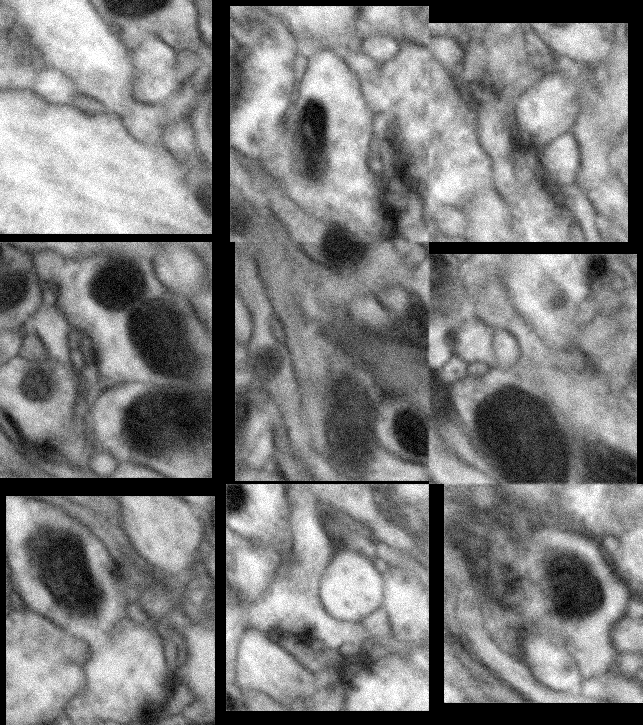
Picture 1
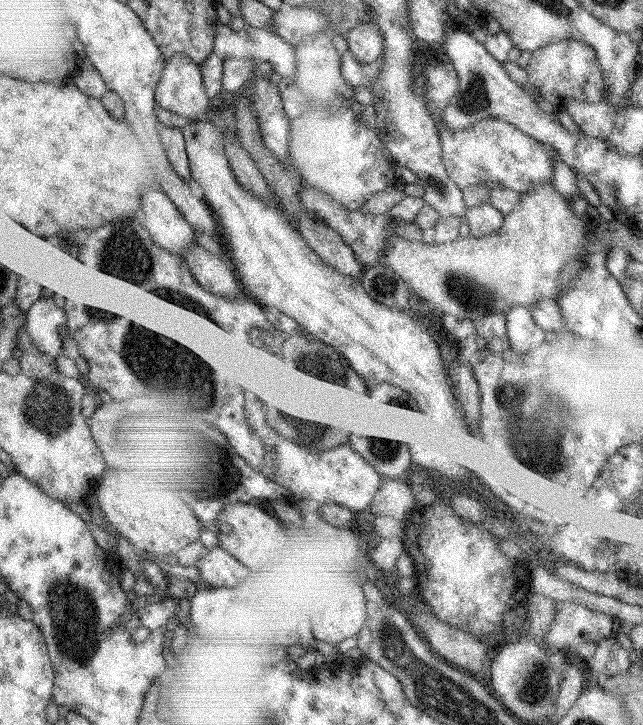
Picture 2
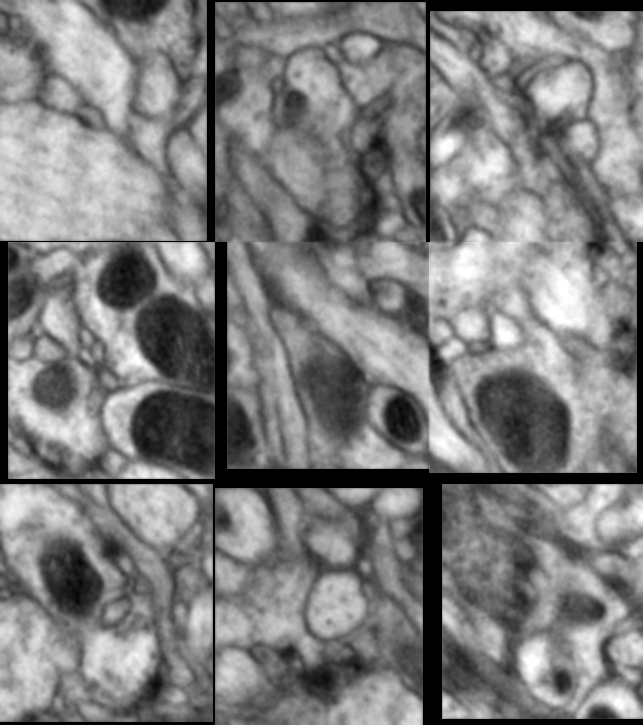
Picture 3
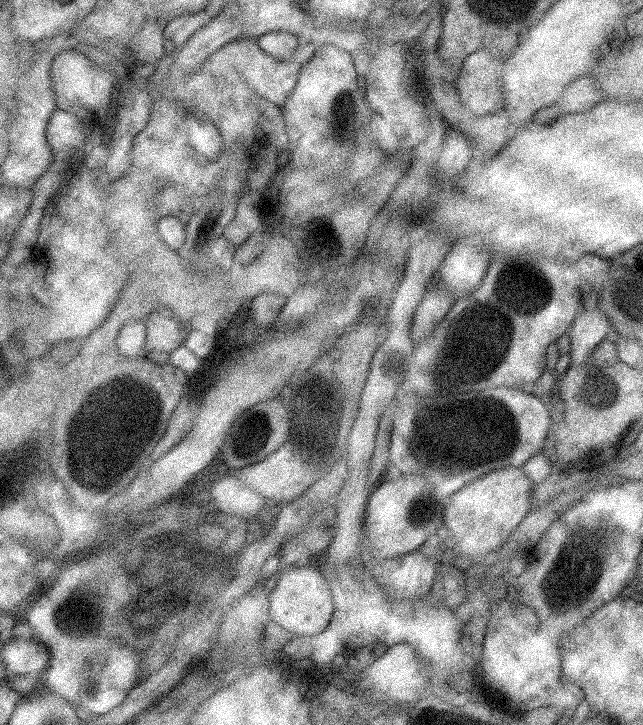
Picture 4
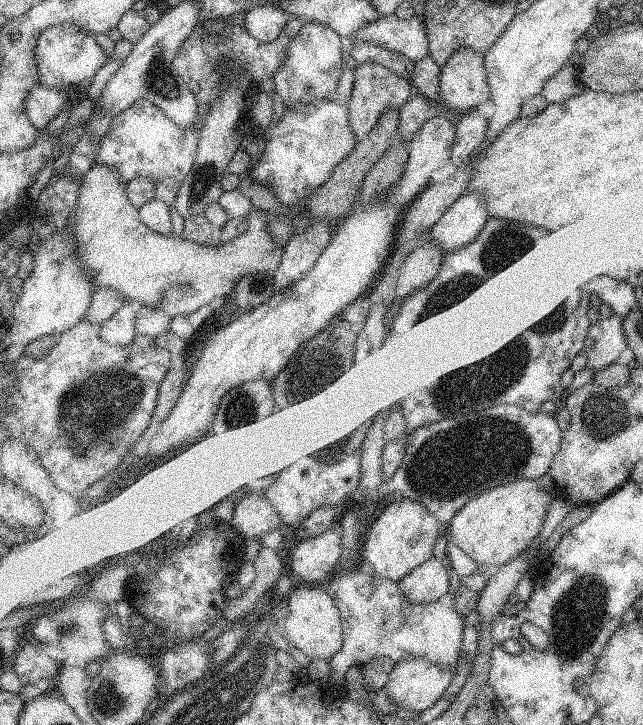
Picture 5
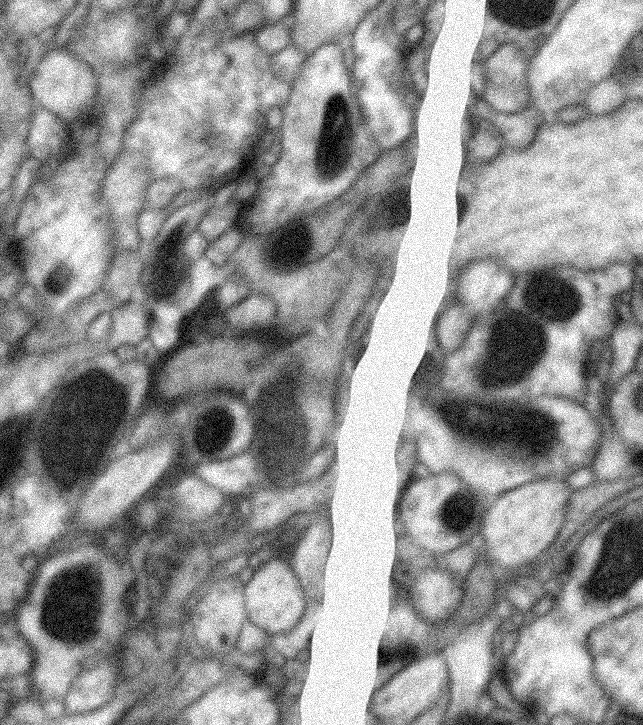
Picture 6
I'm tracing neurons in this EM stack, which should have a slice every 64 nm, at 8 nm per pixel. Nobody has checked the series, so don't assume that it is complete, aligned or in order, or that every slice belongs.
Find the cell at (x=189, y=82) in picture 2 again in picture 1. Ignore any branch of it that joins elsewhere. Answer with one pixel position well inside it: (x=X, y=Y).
(x=153, y=73)

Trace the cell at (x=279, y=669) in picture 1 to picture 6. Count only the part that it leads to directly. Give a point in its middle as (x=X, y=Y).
(x=411, y=692)

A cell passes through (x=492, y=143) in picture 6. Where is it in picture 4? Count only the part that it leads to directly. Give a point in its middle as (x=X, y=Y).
(x=457, y=156)

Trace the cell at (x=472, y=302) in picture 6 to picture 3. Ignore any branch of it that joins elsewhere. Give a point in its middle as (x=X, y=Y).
(x=179, y=249)

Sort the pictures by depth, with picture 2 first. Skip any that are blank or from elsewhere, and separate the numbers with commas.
2, 5, 3, 4, 1, 6

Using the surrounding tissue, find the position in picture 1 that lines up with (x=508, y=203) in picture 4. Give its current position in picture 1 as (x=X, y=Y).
(x=131, y=195)

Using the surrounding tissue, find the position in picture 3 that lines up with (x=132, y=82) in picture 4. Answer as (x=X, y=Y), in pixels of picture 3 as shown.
(x=511, y=92)

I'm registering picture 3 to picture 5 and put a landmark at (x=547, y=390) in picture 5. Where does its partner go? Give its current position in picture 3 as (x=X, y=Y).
(x=116, y=363)

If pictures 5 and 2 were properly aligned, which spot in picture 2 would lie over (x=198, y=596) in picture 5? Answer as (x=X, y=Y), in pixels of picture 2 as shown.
(x=453, y=583)

